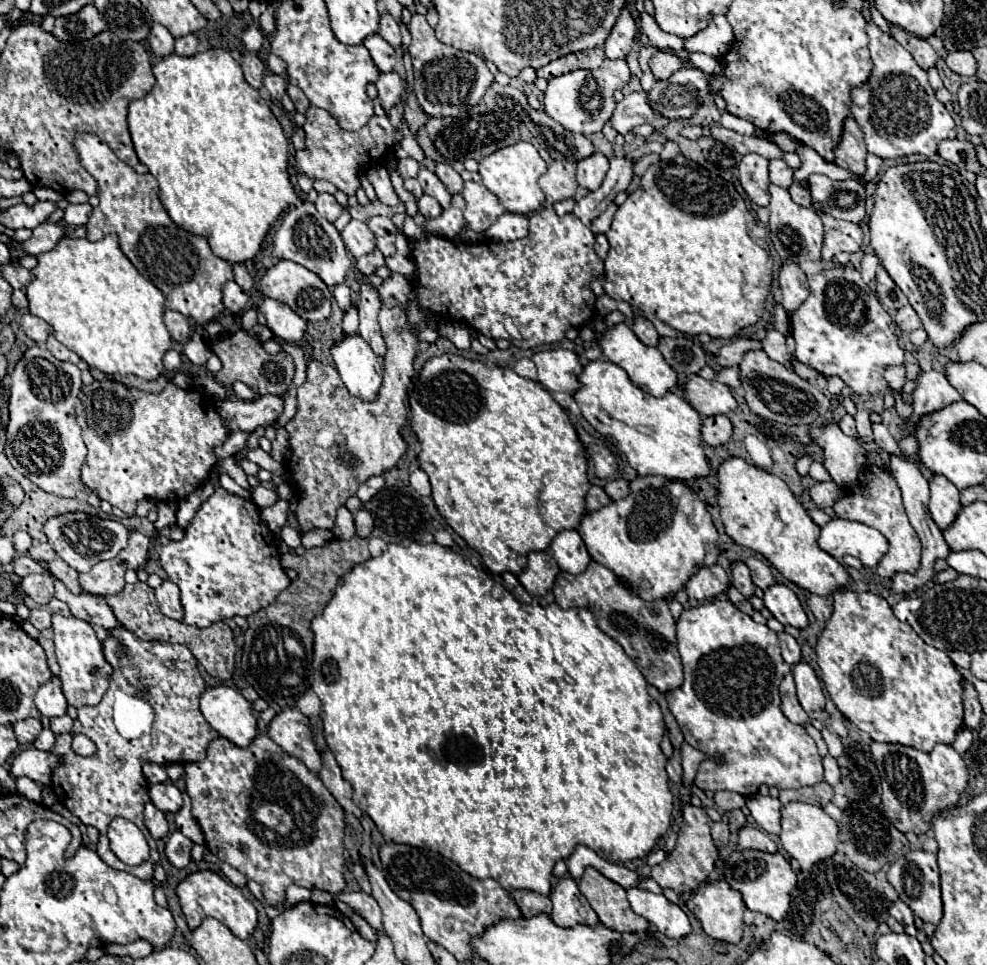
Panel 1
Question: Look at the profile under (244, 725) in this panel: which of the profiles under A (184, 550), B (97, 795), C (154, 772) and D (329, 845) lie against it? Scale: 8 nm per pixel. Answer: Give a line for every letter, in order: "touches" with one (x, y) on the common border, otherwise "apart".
A: apart
B: touches (204, 716)
C: apart
D: touches (235, 744)

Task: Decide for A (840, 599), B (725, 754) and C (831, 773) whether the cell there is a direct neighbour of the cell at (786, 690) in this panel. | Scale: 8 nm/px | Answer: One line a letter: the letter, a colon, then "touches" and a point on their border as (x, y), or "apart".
A: apart
B: touches (780, 704)
C: apart

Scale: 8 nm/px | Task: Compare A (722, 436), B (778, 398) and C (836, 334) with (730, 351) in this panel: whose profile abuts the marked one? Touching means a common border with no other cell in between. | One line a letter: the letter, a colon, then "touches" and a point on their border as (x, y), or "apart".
A: apart
B: touches (747, 352)
C: apart

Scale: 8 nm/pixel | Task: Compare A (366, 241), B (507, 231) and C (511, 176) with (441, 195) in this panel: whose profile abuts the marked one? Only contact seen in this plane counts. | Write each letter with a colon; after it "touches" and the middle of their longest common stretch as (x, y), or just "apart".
A: apart
B: apart
C: apart

